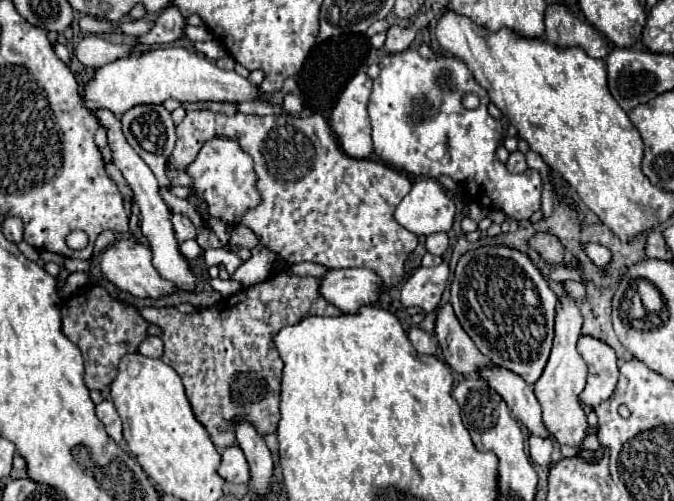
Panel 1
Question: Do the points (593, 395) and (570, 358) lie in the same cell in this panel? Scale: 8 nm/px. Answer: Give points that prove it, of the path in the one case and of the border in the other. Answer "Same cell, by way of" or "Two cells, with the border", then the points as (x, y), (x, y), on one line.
Two cells, with the border (583, 335), (578, 341), (577, 348), (588, 368), (586, 388), (580, 393), (582, 405), (584, 406)

